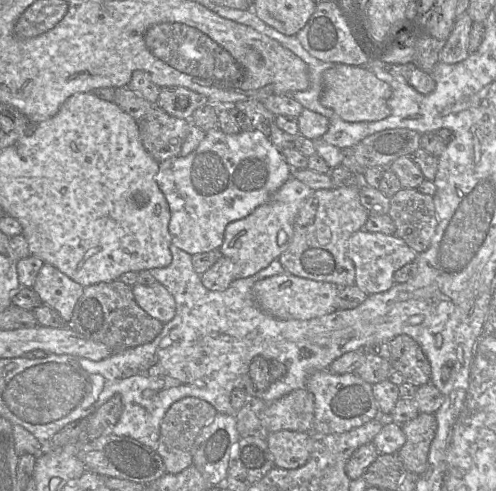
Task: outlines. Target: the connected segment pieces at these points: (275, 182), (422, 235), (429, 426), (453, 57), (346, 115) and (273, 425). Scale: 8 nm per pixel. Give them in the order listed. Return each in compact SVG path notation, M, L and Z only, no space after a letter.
M217 127L207 131L193 152L159 163L155 175L170 208L171 244L190 255L219 249L226 226L266 203L292 172L281 150L258 130L226 134Z
M402 188L390 198L389 216L395 226L395 235L405 241L418 254L426 251L432 241L438 224L433 196L417 189Z
M421 412L402 425L405 444L397 454L408 472L421 475L425 471L437 426L435 414Z
M467 12L456 19L452 32L439 53L440 63L455 64L469 56L468 39L472 25L473 20Z
M336 64L323 73L320 102L346 122L372 122L383 120L391 114L388 106L391 94L390 85L377 78L367 67Z
M301 388L267 403L260 414L260 422L263 434L280 430L311 433L314 423L313 394Z

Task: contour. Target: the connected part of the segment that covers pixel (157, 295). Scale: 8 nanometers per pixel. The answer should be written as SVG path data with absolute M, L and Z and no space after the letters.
M160 283L132 286L137 304L150 316L163 324L171 321L176 314L176 302L168 289Z

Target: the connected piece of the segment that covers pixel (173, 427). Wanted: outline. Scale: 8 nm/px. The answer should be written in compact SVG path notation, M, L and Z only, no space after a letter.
M185 397L173 403L160 424L157 453L163 460L166 473L178 474L192 465L192 447L201 429L217 414L207 401L196 397Z

